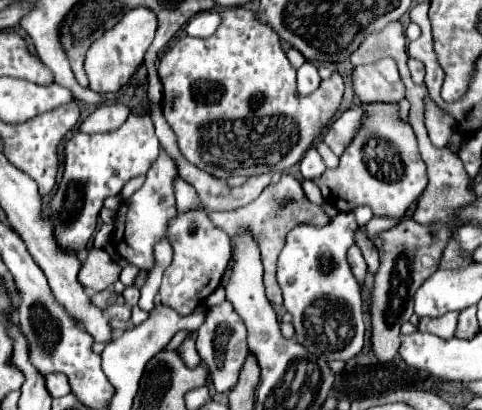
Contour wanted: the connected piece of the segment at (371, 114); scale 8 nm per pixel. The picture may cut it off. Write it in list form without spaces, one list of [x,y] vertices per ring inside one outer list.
[[[370,103],[362,105],[366,111],[366,123],[362,131],[354,137],[354,143],[346,147],[346,151],[340,157],[340,165],[336,169],[326,169],[322,177],[314,180],[314,183],[322,191],[322,197],[326,203],[334,205],[338,211],[354,211],[356,207],[370,207],[376,217],[388,217],[388,219],[404,219],[408,207],[418,201],[422,191],[426,189],[428,177],[426,177],[426,163],[422,161],[418,153],[418,141],[410,125],[398,121],[398,107],[386,105],[386,103]]]

